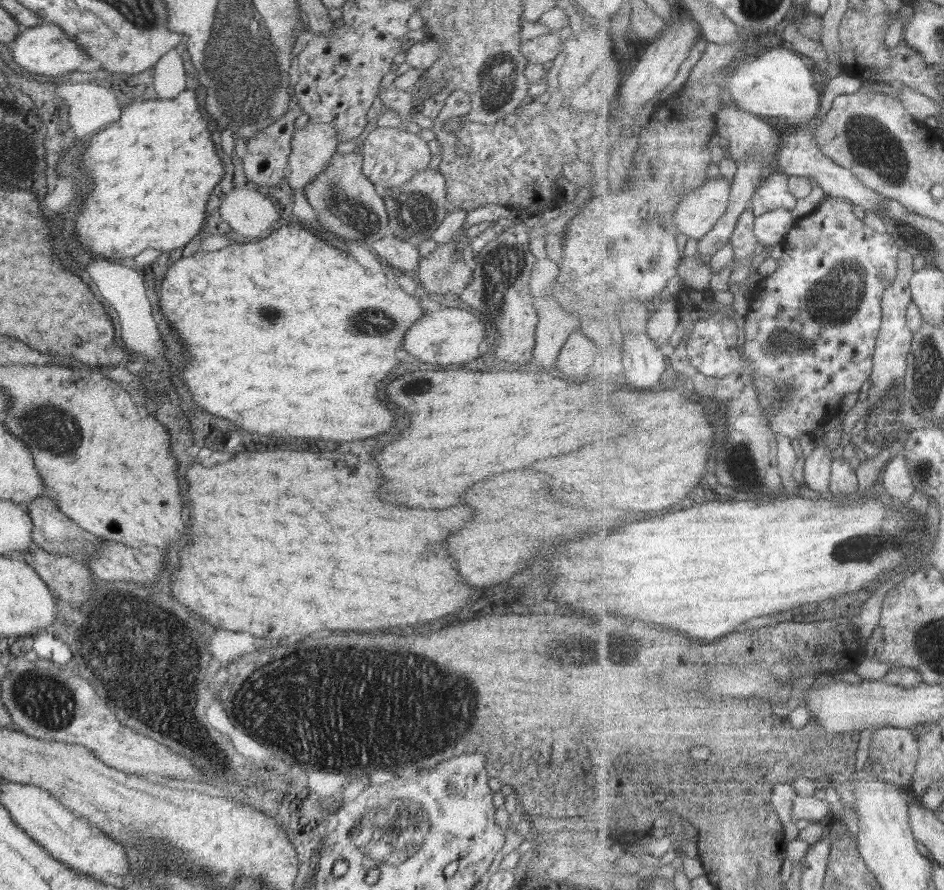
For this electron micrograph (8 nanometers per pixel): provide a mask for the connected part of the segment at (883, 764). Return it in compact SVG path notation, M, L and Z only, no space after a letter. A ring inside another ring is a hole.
M895 726L875 730L869 764L885 781L912 786L921 756L917 730Z

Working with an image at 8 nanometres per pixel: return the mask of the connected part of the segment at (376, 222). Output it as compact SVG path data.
M334 156L330 168L324 168L303 188L310 206L316 211L316 222L336 235L360 240L370 246L390 233L388 217L380 189L364 176L362 156Z

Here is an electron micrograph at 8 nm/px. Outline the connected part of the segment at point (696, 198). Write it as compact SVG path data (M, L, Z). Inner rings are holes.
M725 177L712 178L682 201L676 216L680 228L688 237L699 241L716 228L729 211L734 189L732 183Z

